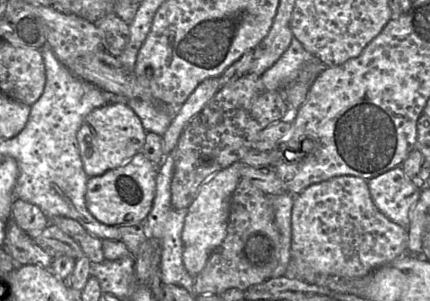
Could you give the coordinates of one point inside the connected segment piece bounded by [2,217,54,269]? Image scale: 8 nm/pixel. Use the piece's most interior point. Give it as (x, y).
(20, 244)

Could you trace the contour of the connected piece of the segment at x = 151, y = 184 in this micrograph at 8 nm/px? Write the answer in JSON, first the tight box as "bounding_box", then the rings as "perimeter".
{"bounding_box":[86,151,157,227],"perimeter":[[[140,151],[125,164],[88,178],[86,206],[93,217],[105,225],[120,227],[144,222],[155,197],[156,175],[157,165]]]}

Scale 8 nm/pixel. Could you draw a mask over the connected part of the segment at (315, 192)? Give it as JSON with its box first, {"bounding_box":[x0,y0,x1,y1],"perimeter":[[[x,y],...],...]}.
{"bounding_box":[291,175,408,278],"perimeter":[[[342,175],[333,177],[329,180],[312,184],[308,186],[306,189],[304,189],[300,194],[294,196],[294,202],[291,212],[291,225],[292,225],[291,260],[301,259],[321,275],[330,275],[330,276],[344,277],[344,278],[361,278],[371,273],[378,267],[391,262],[399,255],[408,253],[407,229],[391,221],[377,209],[377,207],[372,201],[367,181],[363,178],[356,176]]]}

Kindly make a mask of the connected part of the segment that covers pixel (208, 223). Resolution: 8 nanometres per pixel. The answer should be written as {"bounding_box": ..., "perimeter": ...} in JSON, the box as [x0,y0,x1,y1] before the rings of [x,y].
{"bounding_box":[182,161,244,277],"perimeter":[[[237,161],[209,177],[187,208],[182,231],[183,264],[192,277],[196,277],[203,270],[211,254],[226,237],[231,197],[240,180],[240,170],[243,166],[244,163]]]}

